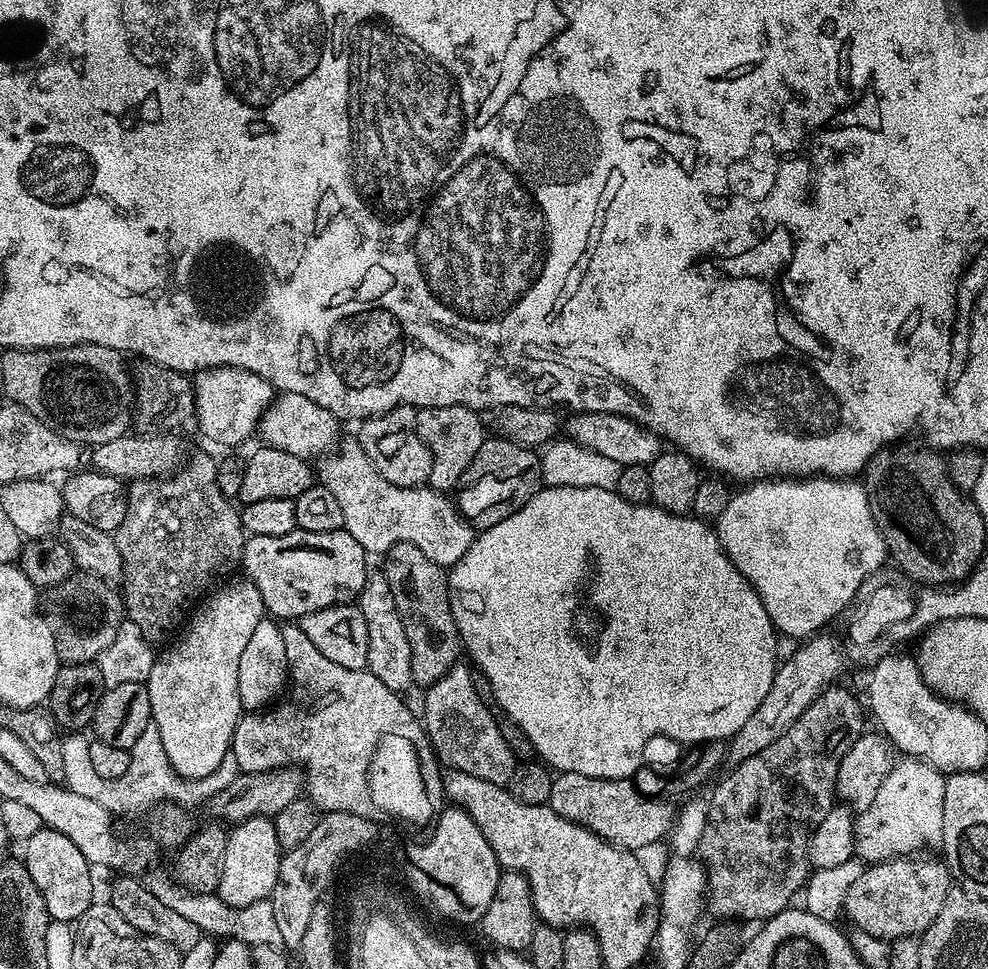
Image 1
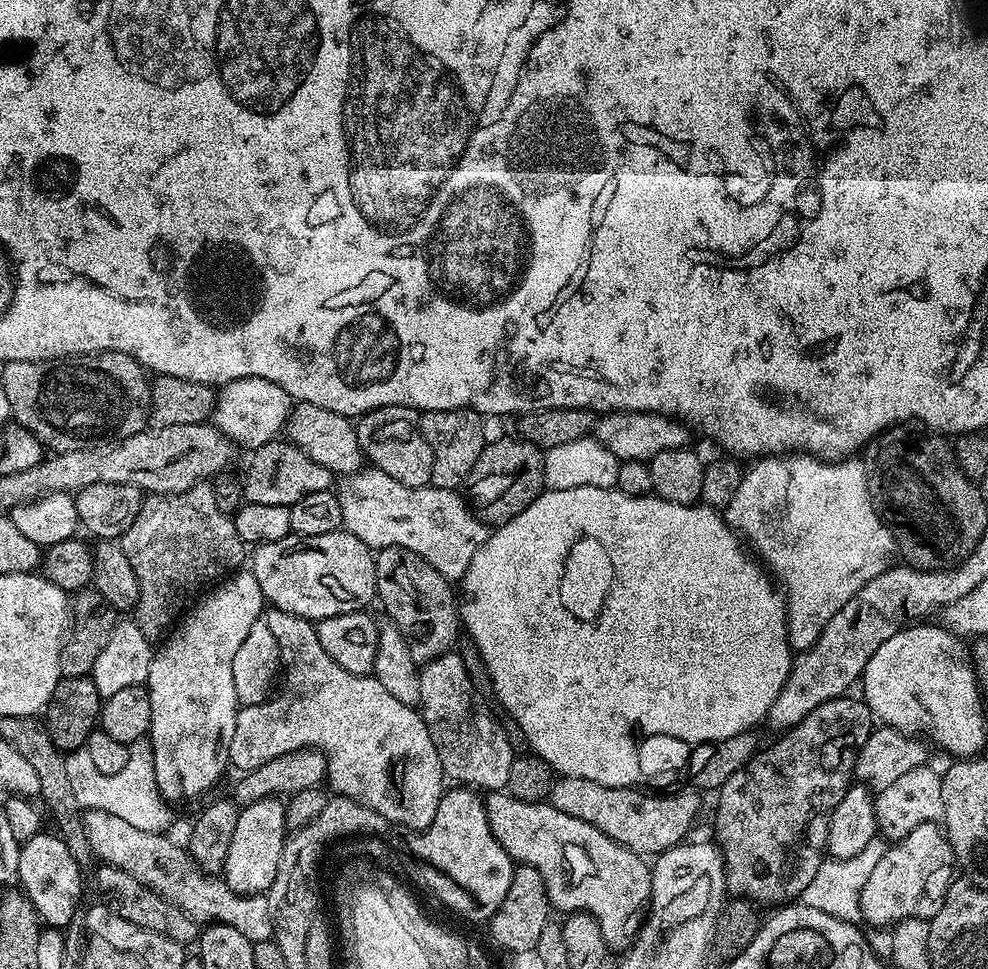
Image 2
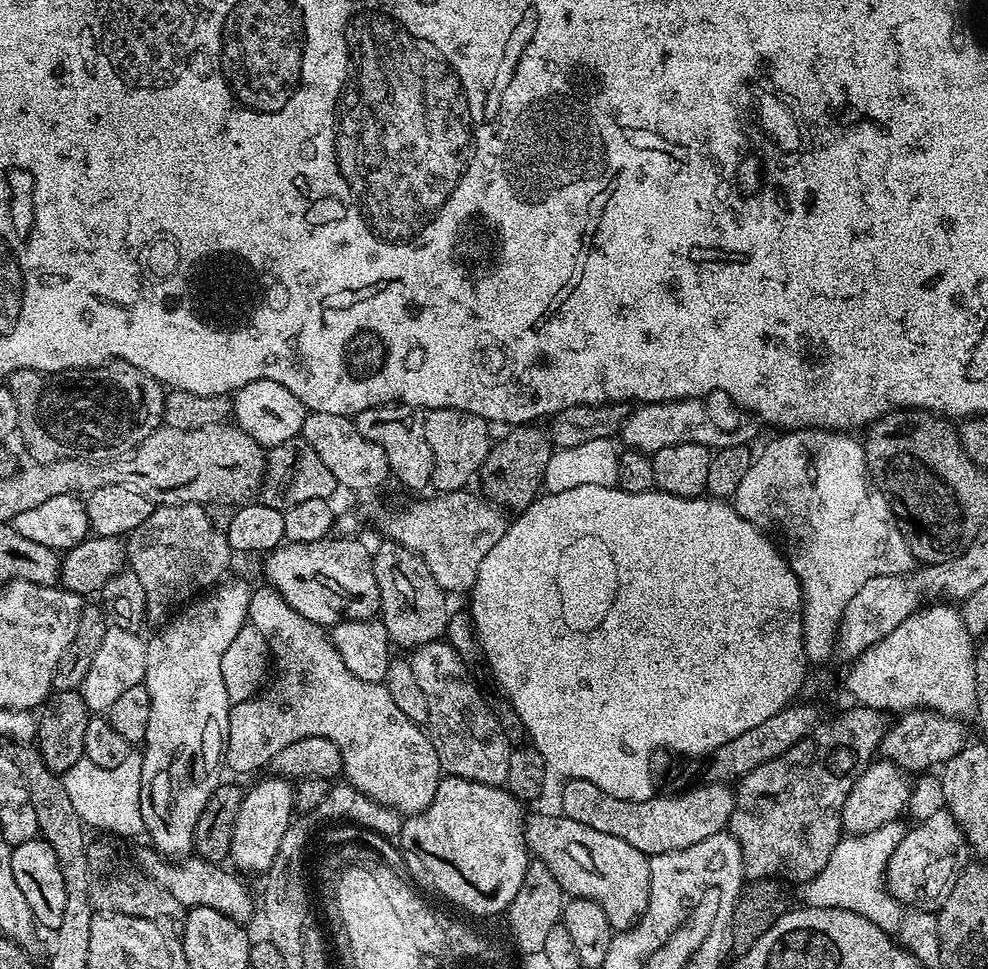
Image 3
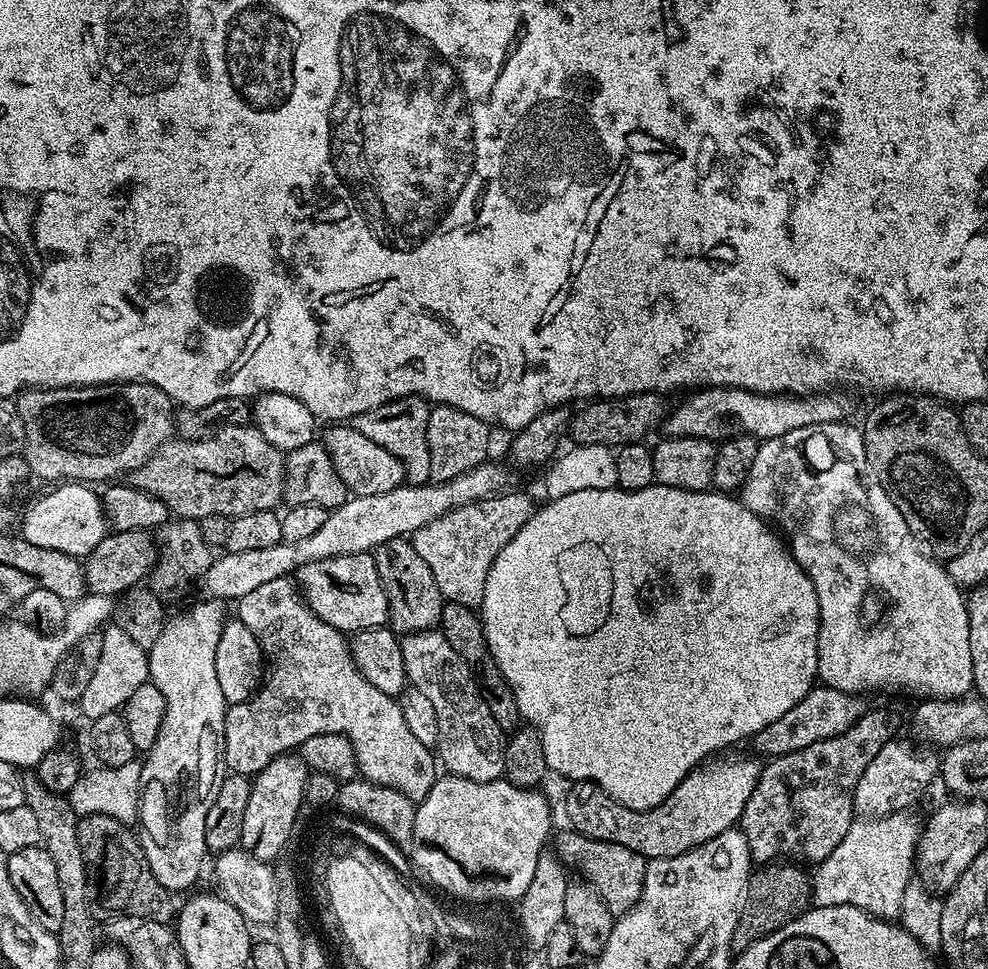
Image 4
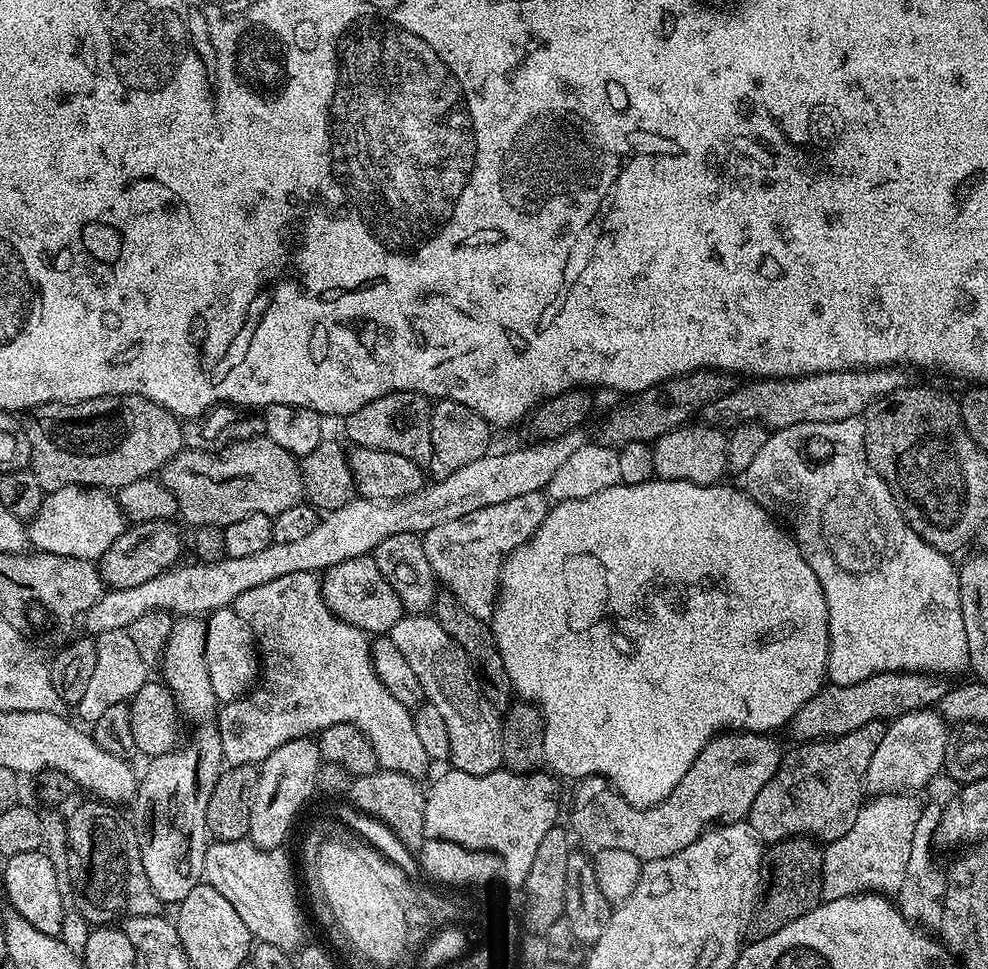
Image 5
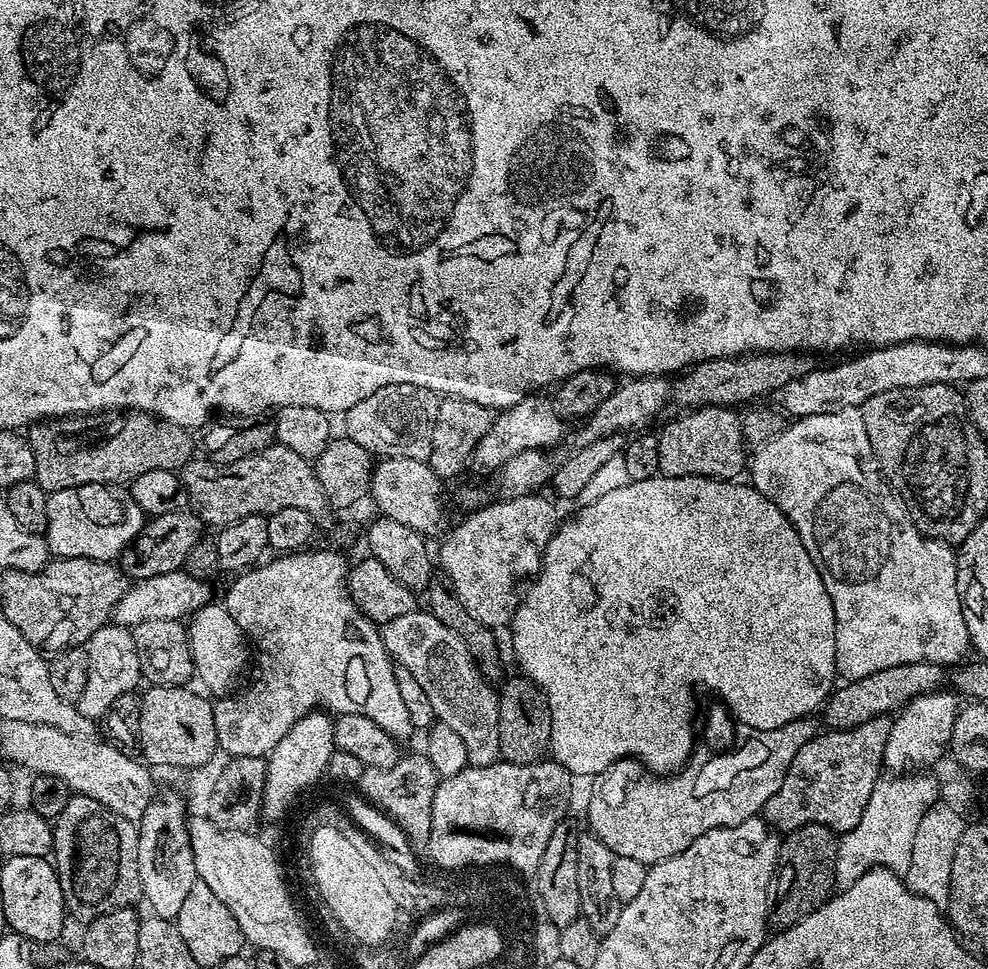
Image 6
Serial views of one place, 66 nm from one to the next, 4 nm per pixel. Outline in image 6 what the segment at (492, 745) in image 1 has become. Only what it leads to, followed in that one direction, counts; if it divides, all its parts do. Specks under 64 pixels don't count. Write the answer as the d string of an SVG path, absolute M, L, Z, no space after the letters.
M417 610L410 614L402 614L402 618L394 618L394 622L383 625L382 635L388 655L399 667L410 670L418 686L426 690L426 698L430 698L430 706L434 710L439 723L450 726L450 730L458 733L458 738L466 742L466 754L471 767L481 768L500 760L498 746L498 692L489 681L484 679L478 670L470 650L466 650L464 640L454 630L442 626L438 618L434 618L427 610Z

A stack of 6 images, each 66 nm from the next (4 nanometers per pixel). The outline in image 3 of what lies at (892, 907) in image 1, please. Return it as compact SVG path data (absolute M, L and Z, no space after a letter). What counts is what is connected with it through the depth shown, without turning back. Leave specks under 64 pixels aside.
M947 810L933 814L915 826L917 828L909 827L905 831L898 850L894 850L890 856L884 883L888 886L889 894L901 904L936 912L944 905L946 898L950 898L954 882L958 882L962 870L968 867L970 849L960 824Z

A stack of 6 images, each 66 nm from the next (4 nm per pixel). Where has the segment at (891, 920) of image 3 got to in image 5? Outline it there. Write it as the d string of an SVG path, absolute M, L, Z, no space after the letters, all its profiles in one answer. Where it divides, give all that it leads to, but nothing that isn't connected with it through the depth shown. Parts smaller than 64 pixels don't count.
M880 794L861 807L850 831L824 848L824 900L875 892L894 894L900 889L906 879L910 842L914 842L914 826L920 817L920 798L916 794Z

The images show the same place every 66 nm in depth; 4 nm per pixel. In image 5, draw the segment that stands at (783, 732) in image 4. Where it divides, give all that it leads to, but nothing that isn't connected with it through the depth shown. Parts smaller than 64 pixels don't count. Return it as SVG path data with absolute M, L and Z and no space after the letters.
M883 672L862 678L862 682L850 686L828 682L814 698L810 698L810 702L806 702L806 706L802 706L802 710L798 710L798 714L794 714L786 728L792 731L793 741L811 742L850 734L850 730L858 730L858 726L866 726L875 720L891 722L907 712L939 705L950 687L949 681L944 680L947 679L943 675L934 672Z

